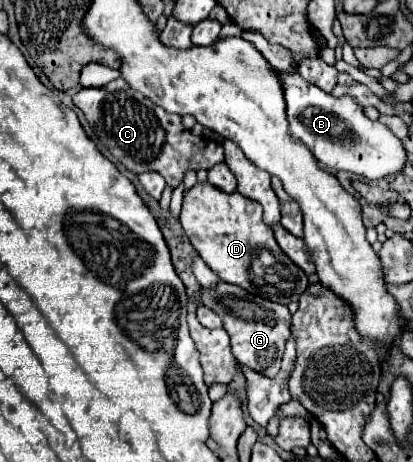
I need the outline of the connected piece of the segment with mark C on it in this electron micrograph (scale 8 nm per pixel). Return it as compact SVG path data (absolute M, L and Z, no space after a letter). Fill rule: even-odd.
M115 79L103 87L83 87L73 95L73 103L85 113L103 145L133 173L157 171L165 177L167 185L177 187L183 181L187 169L209 169L223 161L223 149L215 141L189 139L181 131L187 131L179 115L171 115L141 93L133 91L125 79Z

